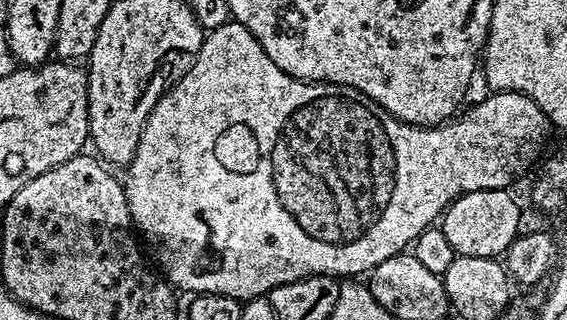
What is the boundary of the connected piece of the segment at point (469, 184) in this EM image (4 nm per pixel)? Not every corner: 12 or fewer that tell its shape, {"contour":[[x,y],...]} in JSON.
{"contour":[[206,34],[124,168],[164,278],[364,276],[549,118],[435,127]]}

